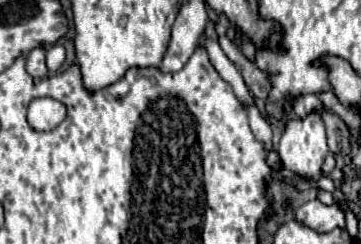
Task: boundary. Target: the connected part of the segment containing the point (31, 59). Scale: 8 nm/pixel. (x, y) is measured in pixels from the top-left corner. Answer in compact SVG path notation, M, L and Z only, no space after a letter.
M35 48L29 52L27 56L27 72L33 76L33 78L43 78L47 76L47 66L45 66L45 48Z

